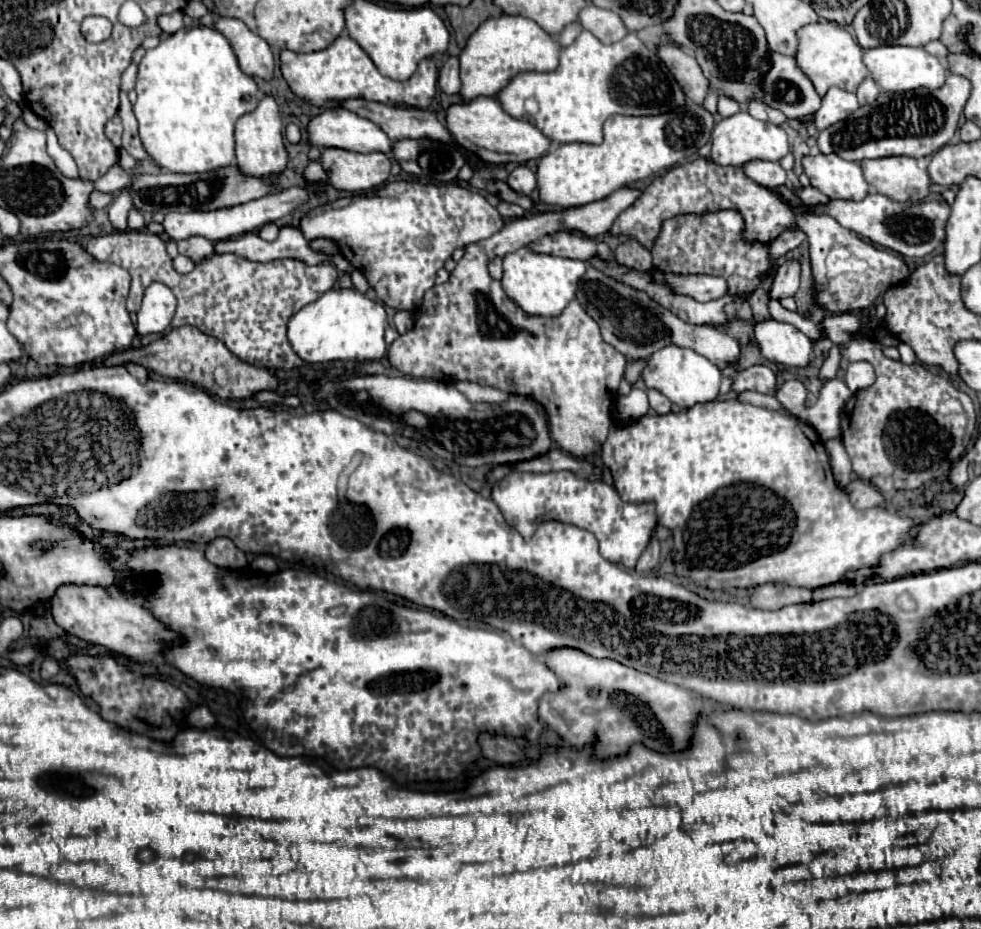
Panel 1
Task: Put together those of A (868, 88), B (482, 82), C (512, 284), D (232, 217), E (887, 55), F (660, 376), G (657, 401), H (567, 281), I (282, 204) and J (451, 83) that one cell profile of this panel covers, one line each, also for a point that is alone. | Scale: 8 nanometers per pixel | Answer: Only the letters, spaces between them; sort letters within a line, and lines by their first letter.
A
B
C H
D I
E
F
G
J

